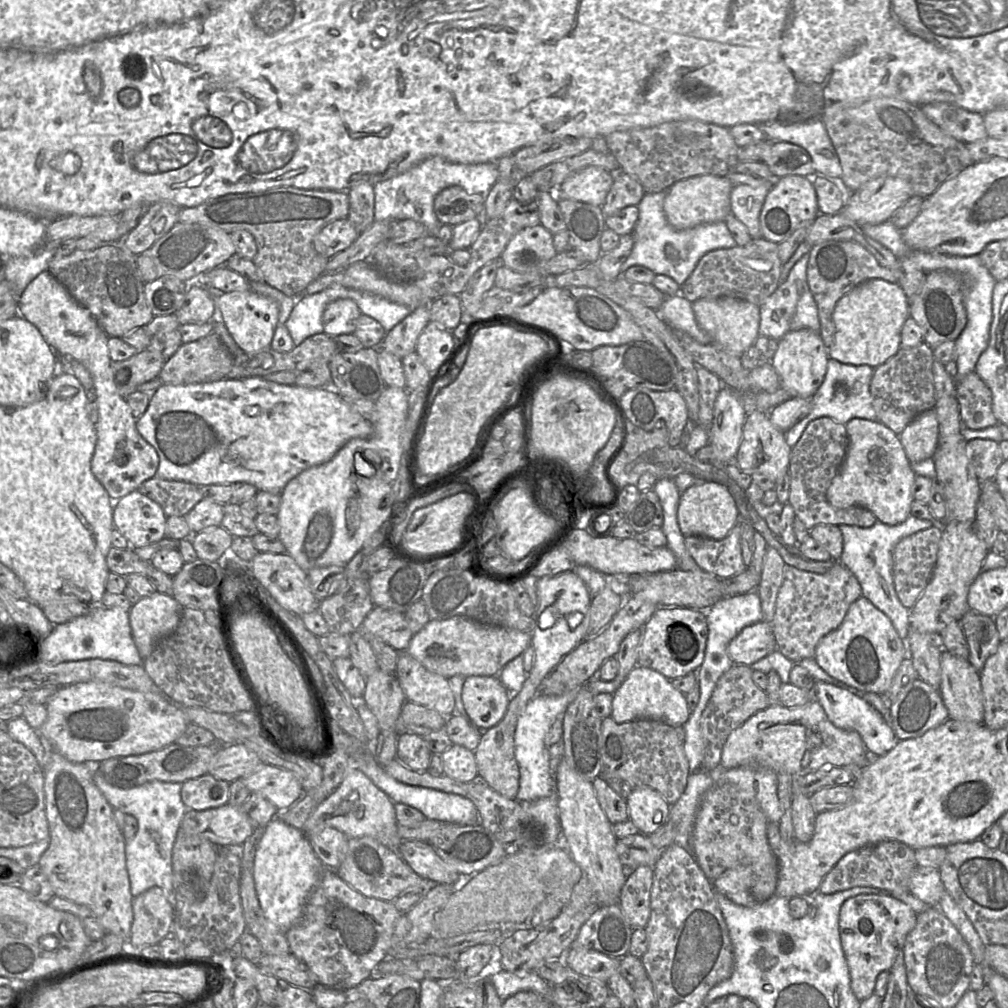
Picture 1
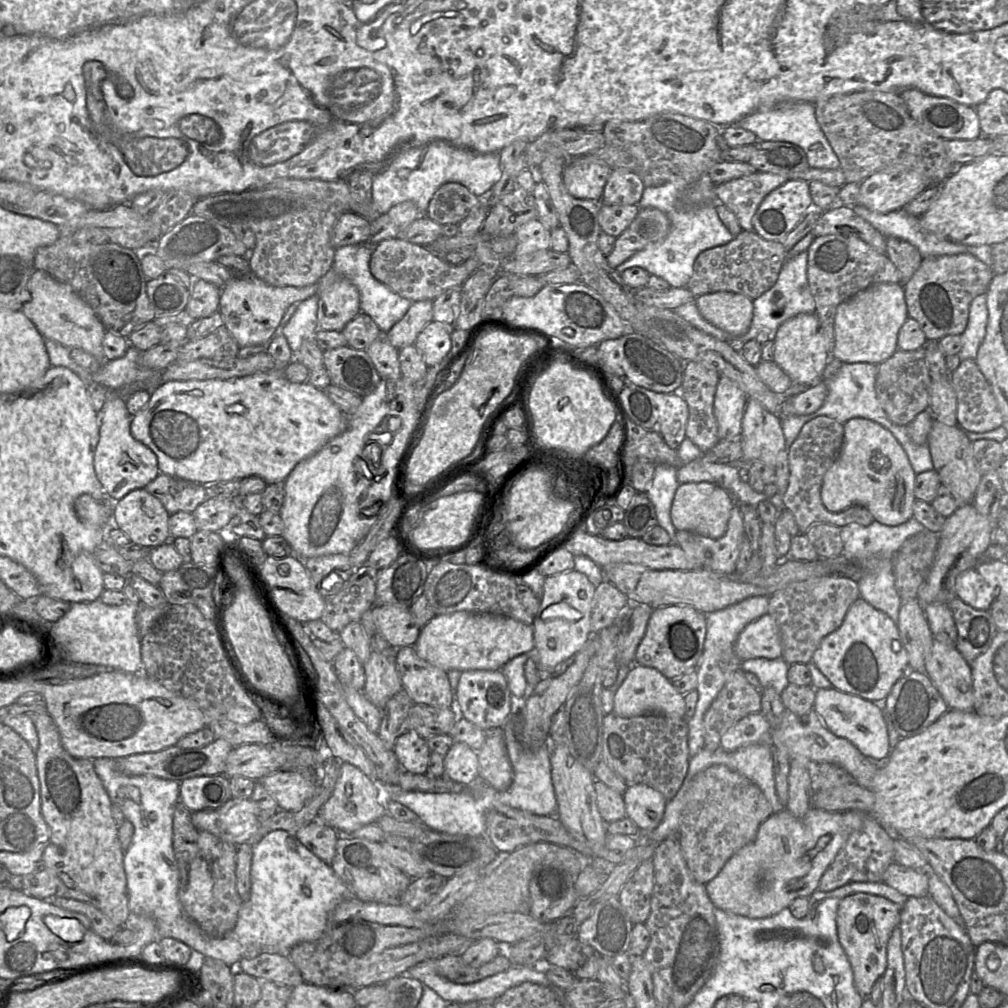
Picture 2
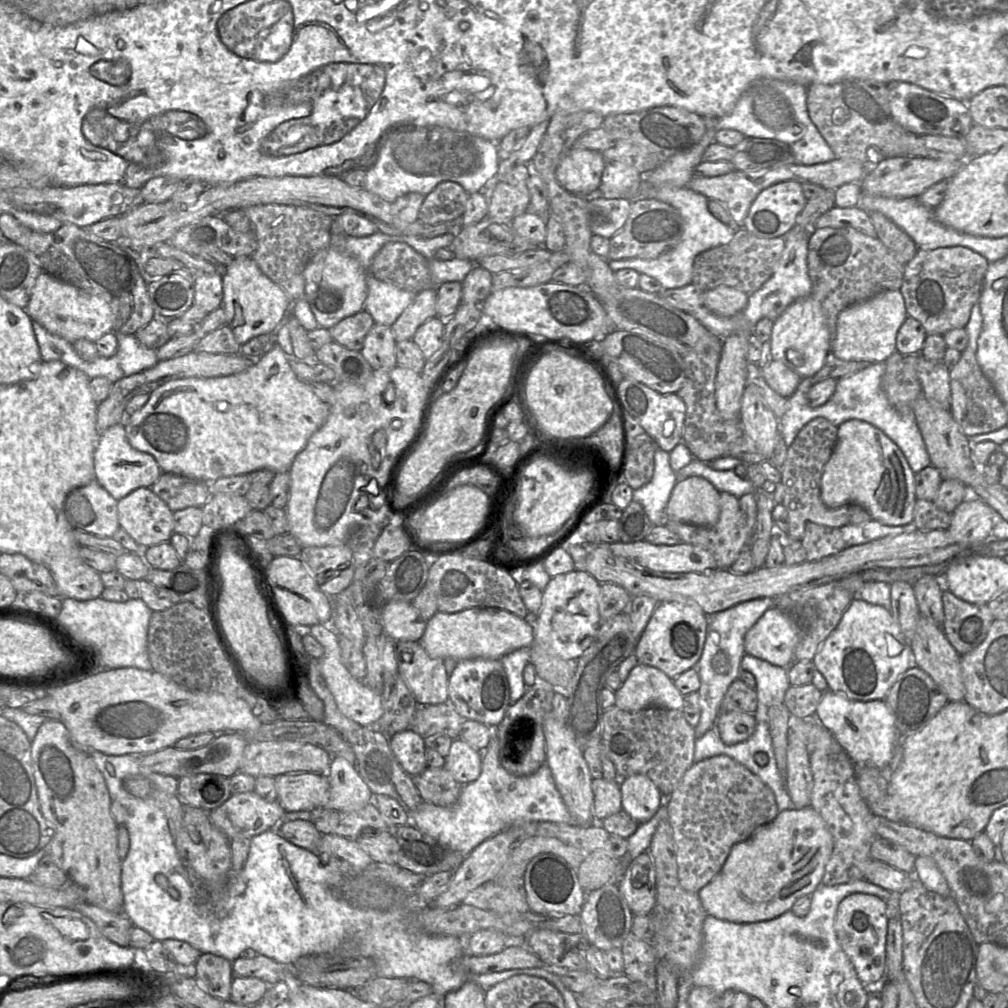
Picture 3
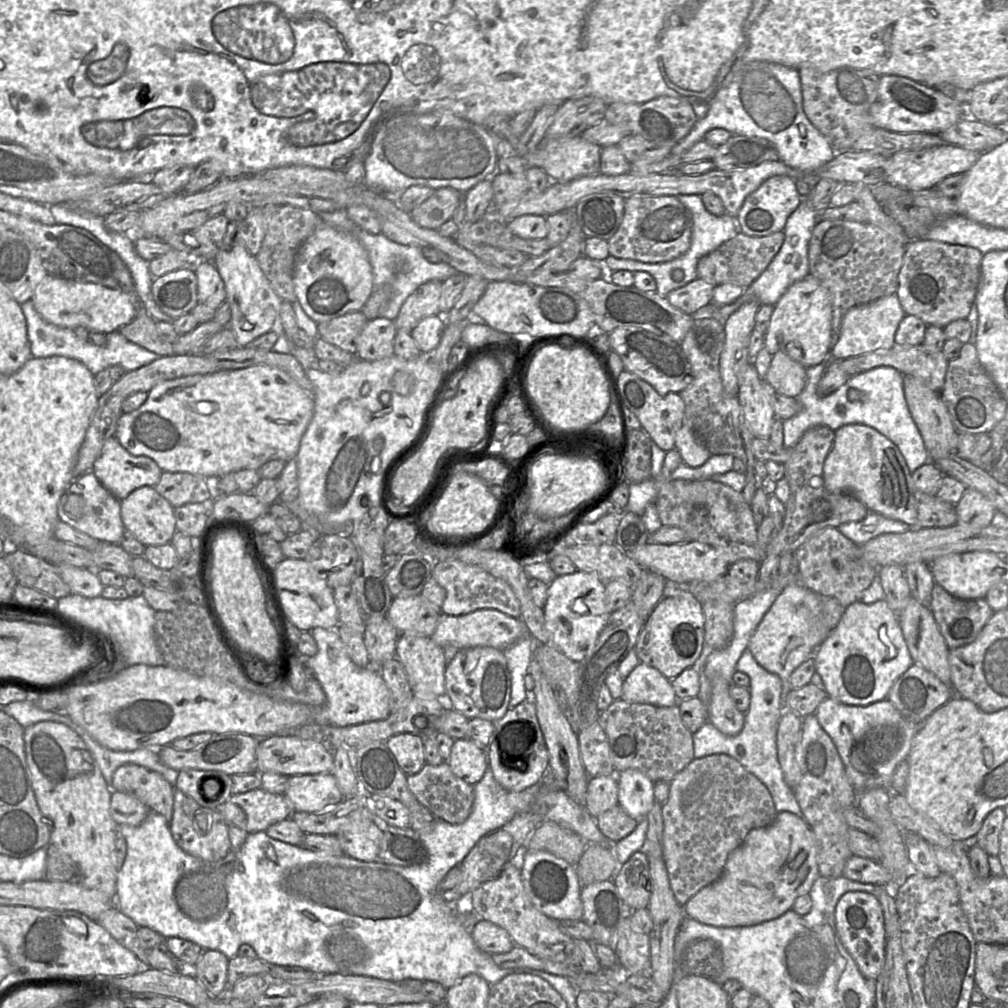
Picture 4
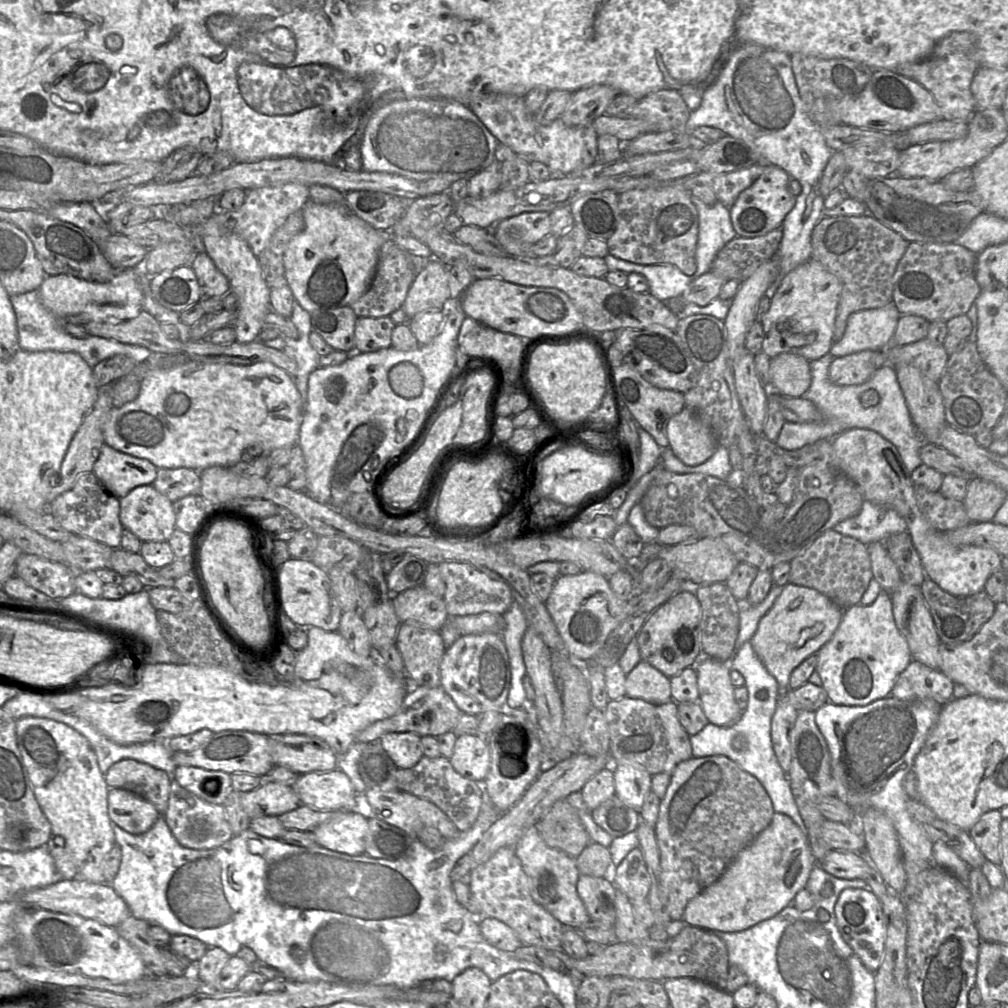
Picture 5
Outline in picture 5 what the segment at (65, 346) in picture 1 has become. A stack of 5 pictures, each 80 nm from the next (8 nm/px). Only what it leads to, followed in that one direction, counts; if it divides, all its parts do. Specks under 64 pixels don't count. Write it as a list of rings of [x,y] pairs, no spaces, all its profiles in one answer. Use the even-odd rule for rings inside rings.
[[[135,268],[121,269],[109,282],[97,283],[74,276],[46,276],[38,288],[43,306],[58,318],[87,314],[91,321],[120,323],[137,317],[143,311],[144,296]],[[104,443],[93,472],[107,491],[121,499],[138,486],[153,485],[158,468],[147,459],[120,452]]]

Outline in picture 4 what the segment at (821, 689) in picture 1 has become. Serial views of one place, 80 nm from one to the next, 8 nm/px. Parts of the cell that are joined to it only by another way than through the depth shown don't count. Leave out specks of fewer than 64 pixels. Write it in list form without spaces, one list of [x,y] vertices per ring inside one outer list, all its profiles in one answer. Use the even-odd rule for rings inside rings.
[[[827,696],[818,705],[814,715],[832,739],[846,776],[857,793],[876,787],[890,789],[890,779],[895,769],[908,757],[912,740],[923,724],[906,720],[888,699],[867,706],[855,706]]]

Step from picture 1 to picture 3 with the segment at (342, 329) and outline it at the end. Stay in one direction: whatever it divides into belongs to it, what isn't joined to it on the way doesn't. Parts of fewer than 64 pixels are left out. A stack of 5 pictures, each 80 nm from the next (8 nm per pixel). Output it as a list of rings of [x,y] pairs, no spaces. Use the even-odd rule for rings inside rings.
[[[329,247],[316,254],[304,270],[304,298],[319,327],[330,329],[346,317],[364,310],[367,298],[366,270],[353,256]]]

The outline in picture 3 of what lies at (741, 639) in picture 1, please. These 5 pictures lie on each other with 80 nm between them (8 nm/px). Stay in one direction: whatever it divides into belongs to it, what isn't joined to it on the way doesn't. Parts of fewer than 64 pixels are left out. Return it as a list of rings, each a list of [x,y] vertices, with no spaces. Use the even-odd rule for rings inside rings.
[[[773,606],[766,610],[745,634],[744,651],[745,654],[769,662],[772,665],[788,668],[795,662],[794,650],[798,641],[799,628],[797,623],[776,606]]]

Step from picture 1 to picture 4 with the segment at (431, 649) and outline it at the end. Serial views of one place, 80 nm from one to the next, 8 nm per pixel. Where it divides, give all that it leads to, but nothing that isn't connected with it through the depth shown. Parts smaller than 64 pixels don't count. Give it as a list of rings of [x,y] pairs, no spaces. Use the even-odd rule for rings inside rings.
[[[478,609],[459,616],[441,613],[436,629],[430,637],[442,648],[453,645],[458,649],[492,647],[504,650],[526,635],[530,634],[521,618],[508,616],[495,609]]]

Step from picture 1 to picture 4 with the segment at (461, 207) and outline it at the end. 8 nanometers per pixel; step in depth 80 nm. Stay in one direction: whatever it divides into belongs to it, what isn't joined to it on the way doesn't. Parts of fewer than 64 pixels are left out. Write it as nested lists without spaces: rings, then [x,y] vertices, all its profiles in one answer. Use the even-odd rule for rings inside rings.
[[[441,187],[433,195],[416,207],[410,216],[424,228],[438,230],[451,219],[457,209],[462,193],[451,187]]]

